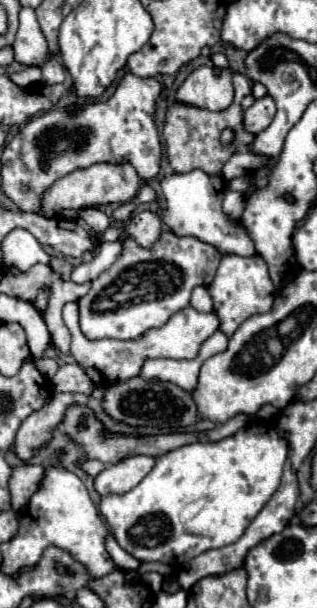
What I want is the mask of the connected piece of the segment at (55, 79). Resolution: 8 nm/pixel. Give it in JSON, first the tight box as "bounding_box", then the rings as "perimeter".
{"bounding_box":[41,57,67,85],"perimeter":[[[53,57],[45,65],[41,65],[41,71],[43,71],[43,81],[49,83],[49,85],[65,83],[65,79],[67,79],[65,67],[57,59],[53,59]]]}

